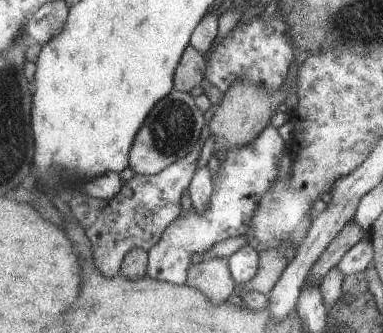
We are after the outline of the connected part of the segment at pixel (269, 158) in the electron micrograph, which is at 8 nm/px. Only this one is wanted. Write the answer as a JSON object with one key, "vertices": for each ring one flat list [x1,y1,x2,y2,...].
{"vertices":[[267,125,263,131,256,136,254,141,250,141,242,147,228,149,225,158,218,165,214,175,212,176,212,195,210,195,210,203,208,207,204,207,204,211,194,211,194,207,181,211,182,214,174,217,162,231,160,239,146,252,146,276,154,281,170,283,170,285,183,285,187,280,188,267,190,267,190,257,192,253,204,253,208,251,214,243,218,243,223,239,236,235,245,234,251,228,251,220,259,207,259,201,272,187,270,181,276,175,276,163,282,157,282,139,278,137,276,128]]}

